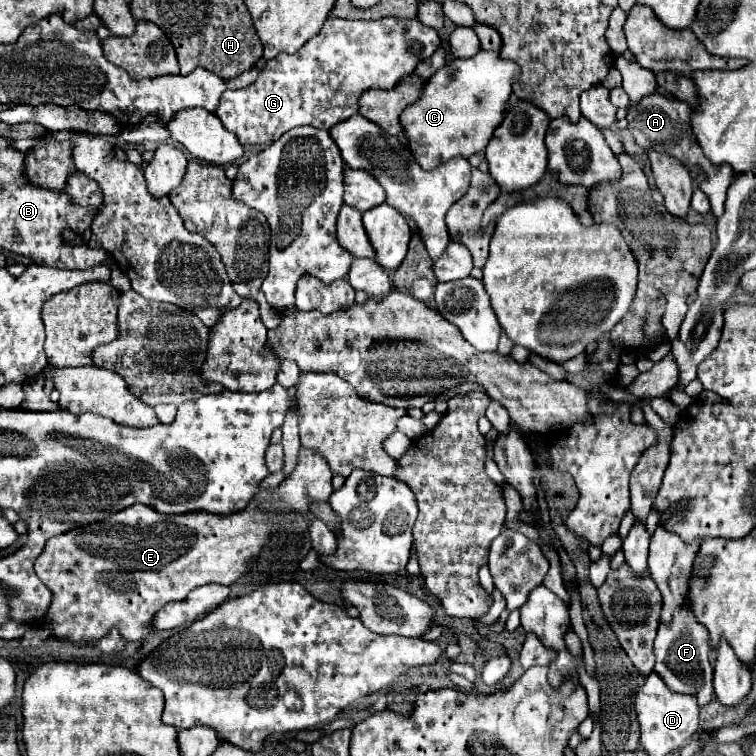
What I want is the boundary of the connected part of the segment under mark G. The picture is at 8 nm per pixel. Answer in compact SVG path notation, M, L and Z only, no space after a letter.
M328 18L322 30L310 38L298 54L278 54L276 58L268 60L258 80L244 90L228 90L222 94L216 116L222 124L238 136L238 140L246 144L272 144L284 132L296 126L314 126L330 130L334 124L348 120L350 116L358 114L358 100L362 92L370 88L390 90L394 84L410 76L418 62L430 58L440 46L438 32L422 22L414 20L400 20L400 18L382 18L376 22L360 22L360 20L342 20L342 18Z

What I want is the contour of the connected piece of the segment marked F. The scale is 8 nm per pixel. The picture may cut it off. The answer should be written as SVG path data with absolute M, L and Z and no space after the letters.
M658 524L656 534L650 542L650 556L648 556L648 570L652 580L656 582L664 606L660 614L660 626L654 640L654 656L656 666L654 672L666 682L666 686L674 692L692 694L698 700L698 706L706 706L714 698L712 688L712 650L708 646L708 634L702 624L694 620L692 610L686 606L688 602L688 578L692 572L692 564L700 542L684 544L672 532L666 532L662 524Z

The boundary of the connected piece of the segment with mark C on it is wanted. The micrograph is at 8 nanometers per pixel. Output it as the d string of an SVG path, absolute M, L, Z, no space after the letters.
M484 50L472 58L450 60L442 66L424 84L420 100L400 114L400 124L418 164L432 170L450 158L468 158L484 150L492 132L504 120L504 104L512 94L512 84L518 72L520 68L510 60L502 60L498 52Z

